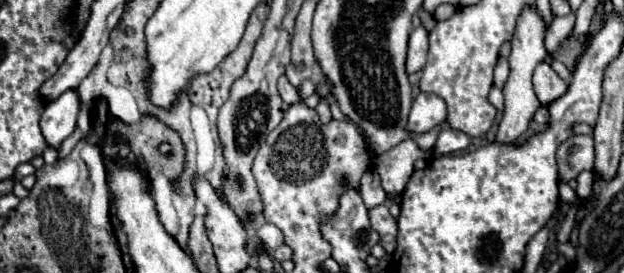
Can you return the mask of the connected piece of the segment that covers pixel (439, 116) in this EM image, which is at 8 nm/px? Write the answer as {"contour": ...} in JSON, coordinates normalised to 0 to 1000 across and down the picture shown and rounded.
{"contour":[[[675,337],[662,366],[662,396],[659,396],[649,476],[662,484],[662,491],[678,491],[678,484],[688,484],[691,469],[710,454],[713,440],[716,440],[713,366],[707,352],[700,352],[700,344]]]}

